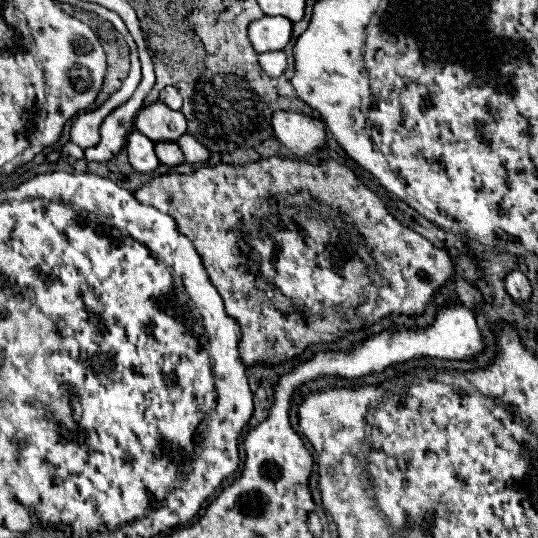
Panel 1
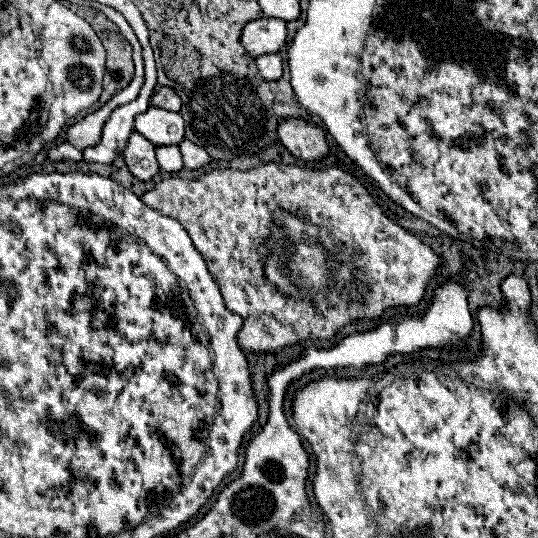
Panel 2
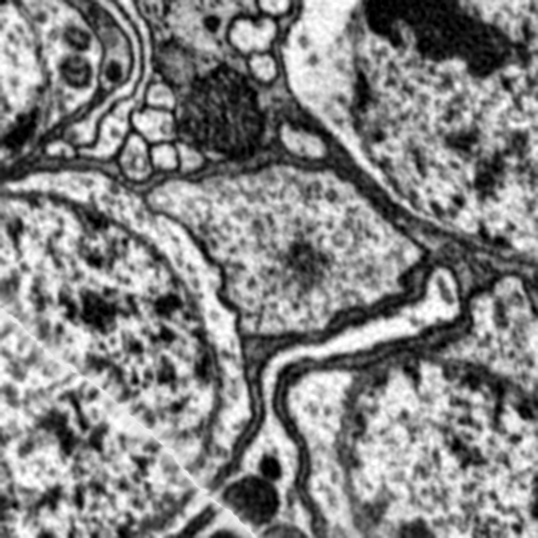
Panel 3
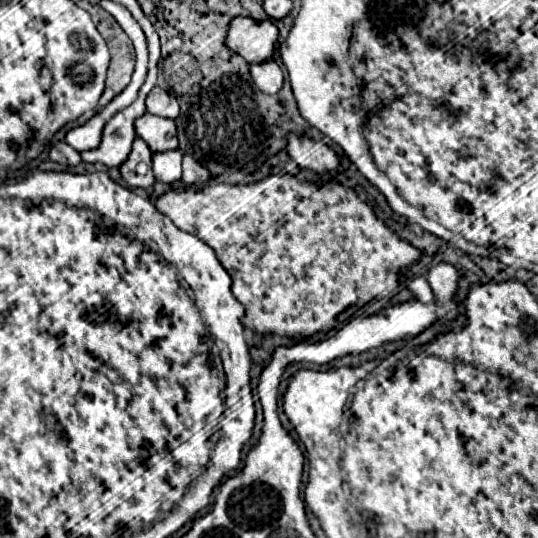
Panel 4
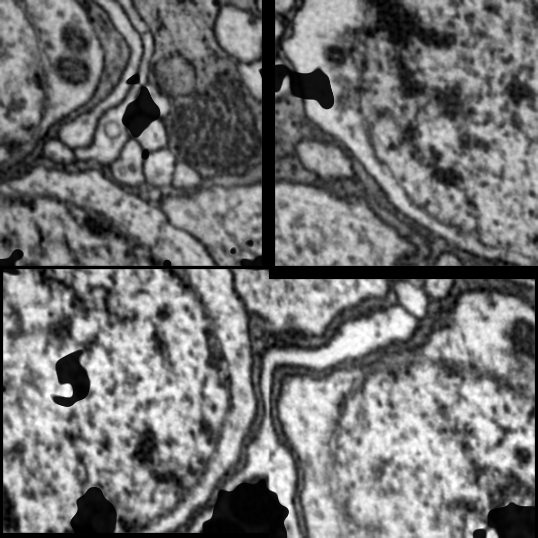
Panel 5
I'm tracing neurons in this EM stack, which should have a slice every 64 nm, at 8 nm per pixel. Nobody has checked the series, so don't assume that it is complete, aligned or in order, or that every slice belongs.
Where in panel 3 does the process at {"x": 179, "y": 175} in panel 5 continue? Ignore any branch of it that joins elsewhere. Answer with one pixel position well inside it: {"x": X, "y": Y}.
{"x": 191, "y": 159}

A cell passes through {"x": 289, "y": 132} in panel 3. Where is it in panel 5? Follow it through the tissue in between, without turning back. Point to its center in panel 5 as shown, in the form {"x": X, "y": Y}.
{"x": 328, "y": 161}

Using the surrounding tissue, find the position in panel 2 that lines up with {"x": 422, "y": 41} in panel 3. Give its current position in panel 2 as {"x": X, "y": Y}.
{"x": 426, "y": 45}

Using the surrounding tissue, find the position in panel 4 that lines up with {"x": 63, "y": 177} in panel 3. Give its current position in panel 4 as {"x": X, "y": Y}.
{"x": 67, "y": 181}

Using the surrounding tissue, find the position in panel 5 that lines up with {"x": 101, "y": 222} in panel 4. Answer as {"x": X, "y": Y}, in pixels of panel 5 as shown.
{"x": 93, "y": 219}

